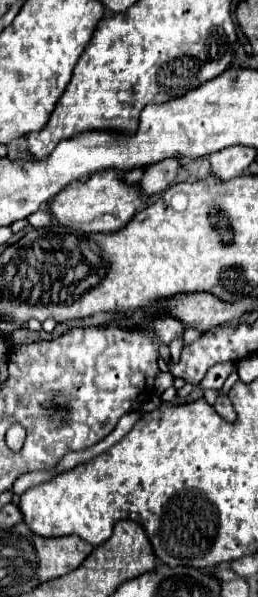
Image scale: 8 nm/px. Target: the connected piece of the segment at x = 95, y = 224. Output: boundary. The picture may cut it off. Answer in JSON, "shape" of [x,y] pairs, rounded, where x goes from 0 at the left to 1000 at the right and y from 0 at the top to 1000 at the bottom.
{"shape":[[[438,285],[422,288],[376,288],[337,305],[267,308],[252,322],[236,322],[221,332],[190,338],[198,365],[213,365],[236,379],[267,379],[322,389],[446,389],[453,382],[477,382],[523,355],[547,348],[554,328],[531,312],[492,312],[469,305],[469,295]]]}

